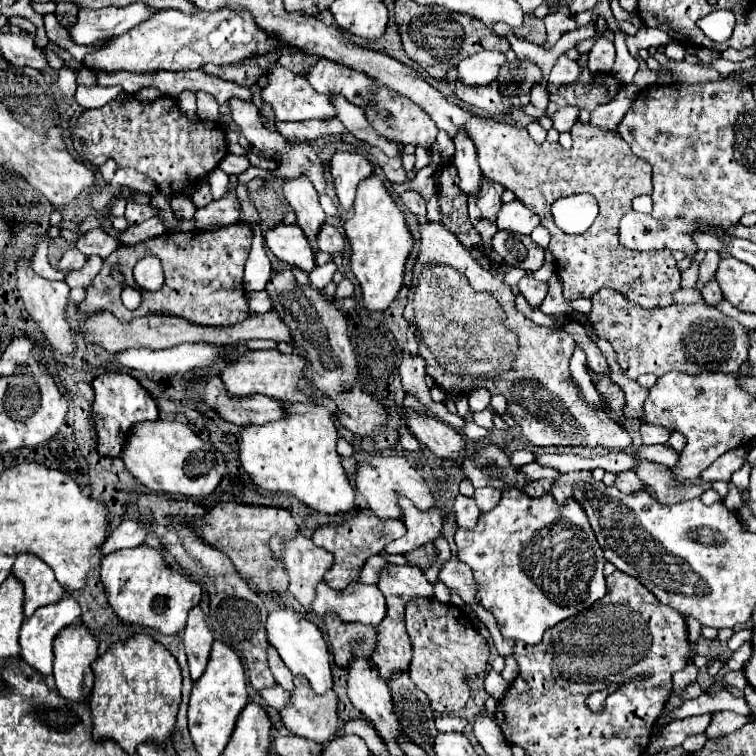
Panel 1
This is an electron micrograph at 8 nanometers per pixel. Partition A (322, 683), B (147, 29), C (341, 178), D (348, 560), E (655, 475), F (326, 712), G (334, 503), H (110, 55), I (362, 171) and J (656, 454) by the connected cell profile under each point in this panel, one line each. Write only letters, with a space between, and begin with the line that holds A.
A
B H
C I
D
E
F
G
J

